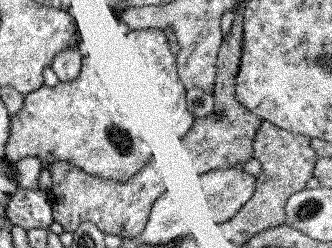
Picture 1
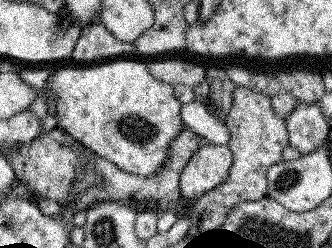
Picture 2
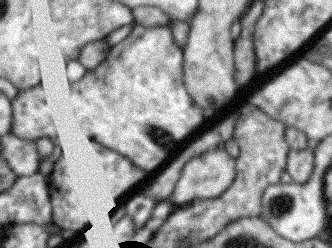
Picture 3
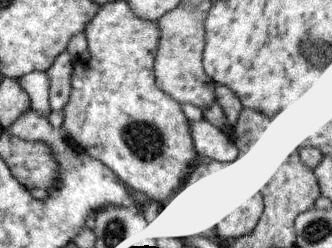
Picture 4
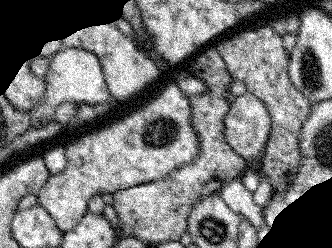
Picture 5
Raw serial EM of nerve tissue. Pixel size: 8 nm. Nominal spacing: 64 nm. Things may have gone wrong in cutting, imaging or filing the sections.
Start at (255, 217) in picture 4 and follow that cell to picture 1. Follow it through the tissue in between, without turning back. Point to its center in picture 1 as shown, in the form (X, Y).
(215, 198)

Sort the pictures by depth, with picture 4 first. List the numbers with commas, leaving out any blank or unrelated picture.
4, 2, 5, 3, 1

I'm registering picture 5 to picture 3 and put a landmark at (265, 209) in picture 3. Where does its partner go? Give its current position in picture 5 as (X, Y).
(306, 98)

